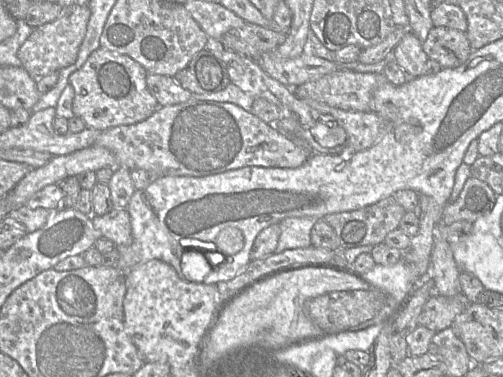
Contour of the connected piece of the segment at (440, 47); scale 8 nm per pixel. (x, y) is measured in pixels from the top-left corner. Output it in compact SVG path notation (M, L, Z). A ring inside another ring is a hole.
M433 27L422 44L423 50L429 59L437 61L442 68L457 68L469 58L472 48L466 33L447 27Z

